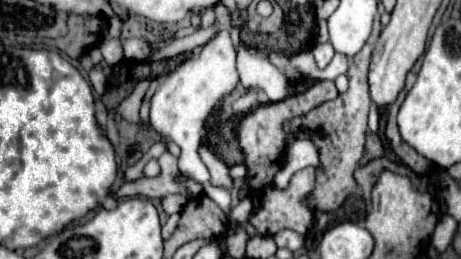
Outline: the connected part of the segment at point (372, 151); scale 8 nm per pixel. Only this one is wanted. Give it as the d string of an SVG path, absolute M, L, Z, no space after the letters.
M367 133L367 143L365 143L365 155L361 159L361 165L367 165L369 161L381 157L385 151L383 151L383 143L379 139L379 135L373 135L373 133Z

